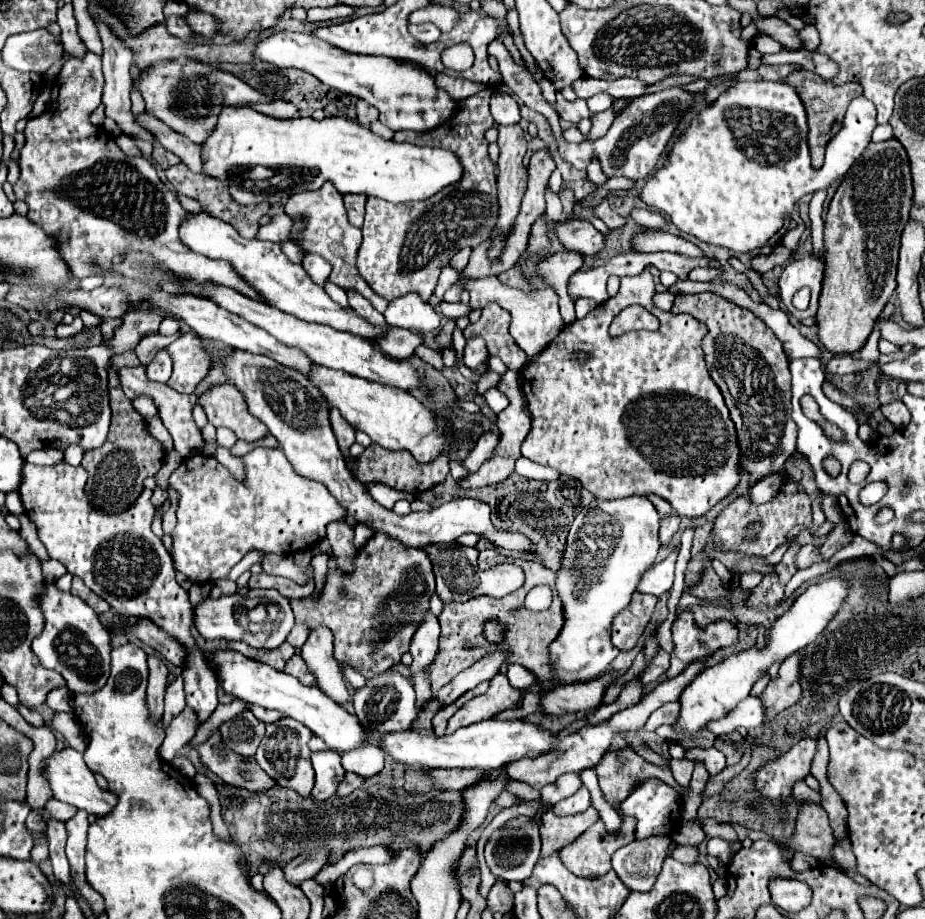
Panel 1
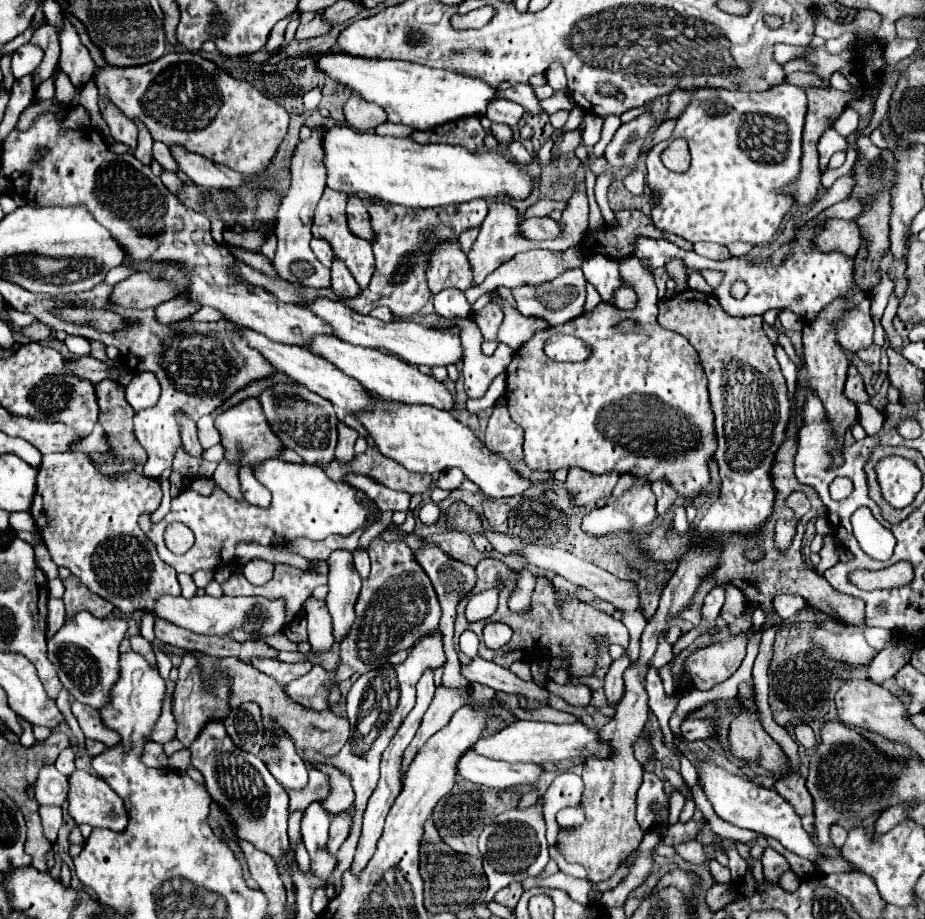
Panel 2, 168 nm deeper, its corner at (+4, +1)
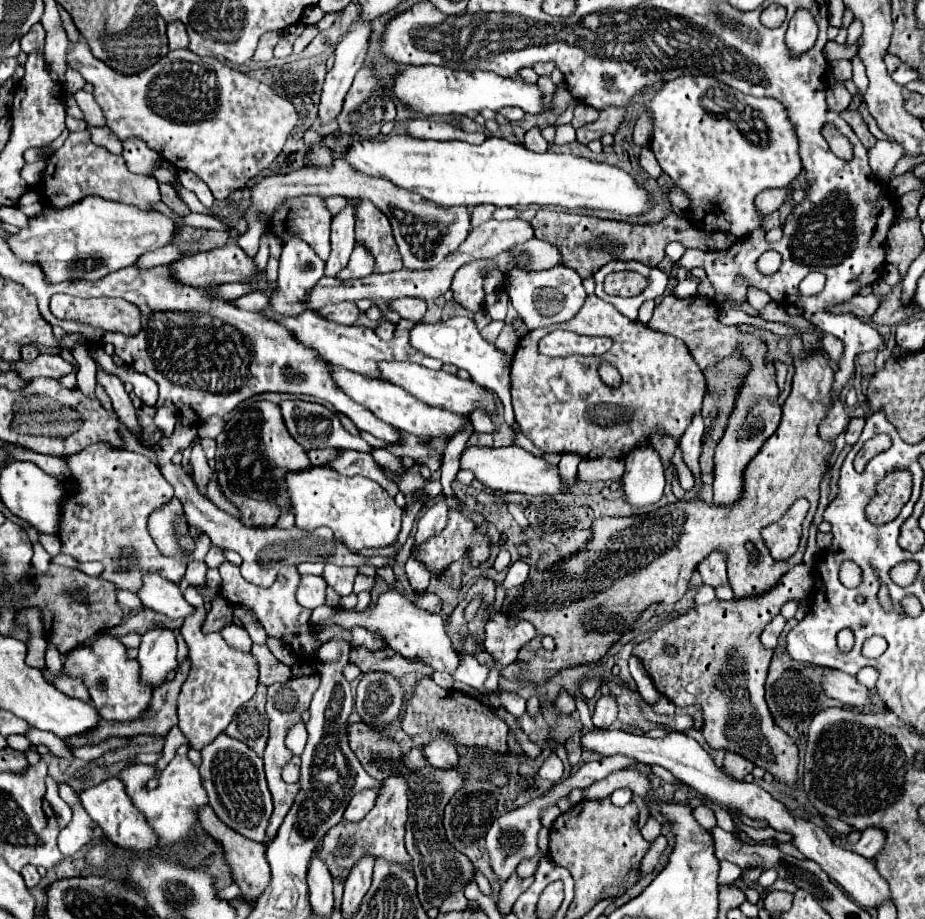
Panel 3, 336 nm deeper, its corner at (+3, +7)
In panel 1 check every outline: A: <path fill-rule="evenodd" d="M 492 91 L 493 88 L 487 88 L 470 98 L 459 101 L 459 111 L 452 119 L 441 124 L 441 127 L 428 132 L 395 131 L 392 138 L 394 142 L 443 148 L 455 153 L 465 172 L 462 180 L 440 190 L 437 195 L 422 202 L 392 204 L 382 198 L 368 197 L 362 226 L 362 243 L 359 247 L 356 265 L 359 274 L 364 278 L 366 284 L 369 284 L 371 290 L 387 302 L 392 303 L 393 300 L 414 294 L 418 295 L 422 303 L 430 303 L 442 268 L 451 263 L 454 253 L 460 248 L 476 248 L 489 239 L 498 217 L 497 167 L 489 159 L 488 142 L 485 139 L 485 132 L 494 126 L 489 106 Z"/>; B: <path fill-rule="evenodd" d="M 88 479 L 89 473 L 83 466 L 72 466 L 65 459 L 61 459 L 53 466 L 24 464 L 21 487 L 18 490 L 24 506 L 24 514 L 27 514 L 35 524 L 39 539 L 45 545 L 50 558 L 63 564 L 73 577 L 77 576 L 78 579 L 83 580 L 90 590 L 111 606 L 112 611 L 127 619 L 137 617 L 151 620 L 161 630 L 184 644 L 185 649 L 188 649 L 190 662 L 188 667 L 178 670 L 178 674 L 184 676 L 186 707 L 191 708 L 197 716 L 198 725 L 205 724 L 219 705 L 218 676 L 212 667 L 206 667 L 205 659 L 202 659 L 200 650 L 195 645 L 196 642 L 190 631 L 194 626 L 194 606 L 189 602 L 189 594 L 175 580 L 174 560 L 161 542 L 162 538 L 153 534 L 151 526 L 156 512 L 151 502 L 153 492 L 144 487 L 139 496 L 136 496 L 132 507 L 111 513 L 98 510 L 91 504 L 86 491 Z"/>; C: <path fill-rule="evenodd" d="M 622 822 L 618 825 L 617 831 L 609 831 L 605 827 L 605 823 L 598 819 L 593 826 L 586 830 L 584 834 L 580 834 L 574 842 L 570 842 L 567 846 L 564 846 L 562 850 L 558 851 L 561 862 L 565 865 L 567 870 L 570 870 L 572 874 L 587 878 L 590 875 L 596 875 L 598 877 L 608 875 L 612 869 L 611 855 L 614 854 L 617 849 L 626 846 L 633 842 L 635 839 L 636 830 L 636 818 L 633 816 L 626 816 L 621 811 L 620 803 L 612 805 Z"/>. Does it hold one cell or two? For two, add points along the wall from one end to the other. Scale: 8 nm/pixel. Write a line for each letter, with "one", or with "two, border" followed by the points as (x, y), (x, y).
A: one
B: one
C: one

